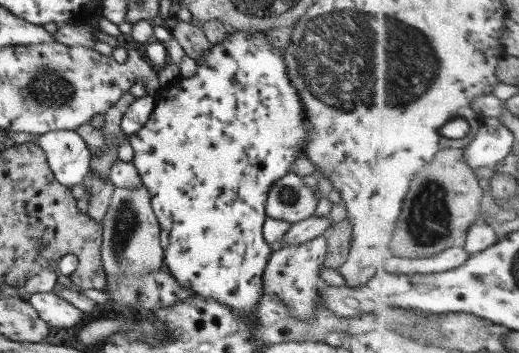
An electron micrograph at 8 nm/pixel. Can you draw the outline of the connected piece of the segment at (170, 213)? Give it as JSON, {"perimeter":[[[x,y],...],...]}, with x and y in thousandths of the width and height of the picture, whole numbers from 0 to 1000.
{"perimeter":[[[451,82],[430,113],[408,125],[389,161],[376,167],[374,212],[356,221],[351,212],[339,229],[310,249],[297,266],[299,300],[277,354],[266,371],[245,380],[247,411],[252,411],[258,445],[252,465],[262,476],[272,518],[287,547],[291,595],[306,632],[306,691],[314,711],[314,751],[320,768],[335,785],[343,805],[366,816],[370,830],[389,841],[401,841],[437,864],[447,881],[457,881],[464,904],[476,904],[493,856],[505,833],[503,779],[518,737],[522,705],[505,674],[505,632],[511,612],[511,564],[520,527],[547,501],[563,459],[570,453],[570,436],[578,436],[595,397],[599,360],[584,329],[584,297],[576,269],[570,269],[565,241],[553,215],[553,190],[543,156],[528,130],[518,125],[514,105],[505,91],[468,88]]]}

